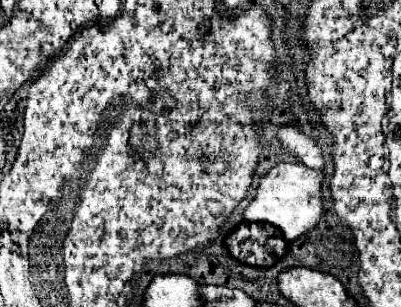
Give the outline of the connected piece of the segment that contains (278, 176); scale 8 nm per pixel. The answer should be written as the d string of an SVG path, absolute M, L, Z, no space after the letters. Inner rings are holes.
M279 163L273 167L265 177L261 177L261 185L257 189L257 197L251 201L251 205L245 211L247 221L255 223L271 223L279 227L287 241L295 241L321 221L323 213L323 197L321 197L321 185L323 185L323 171L309 169L301 163Z

